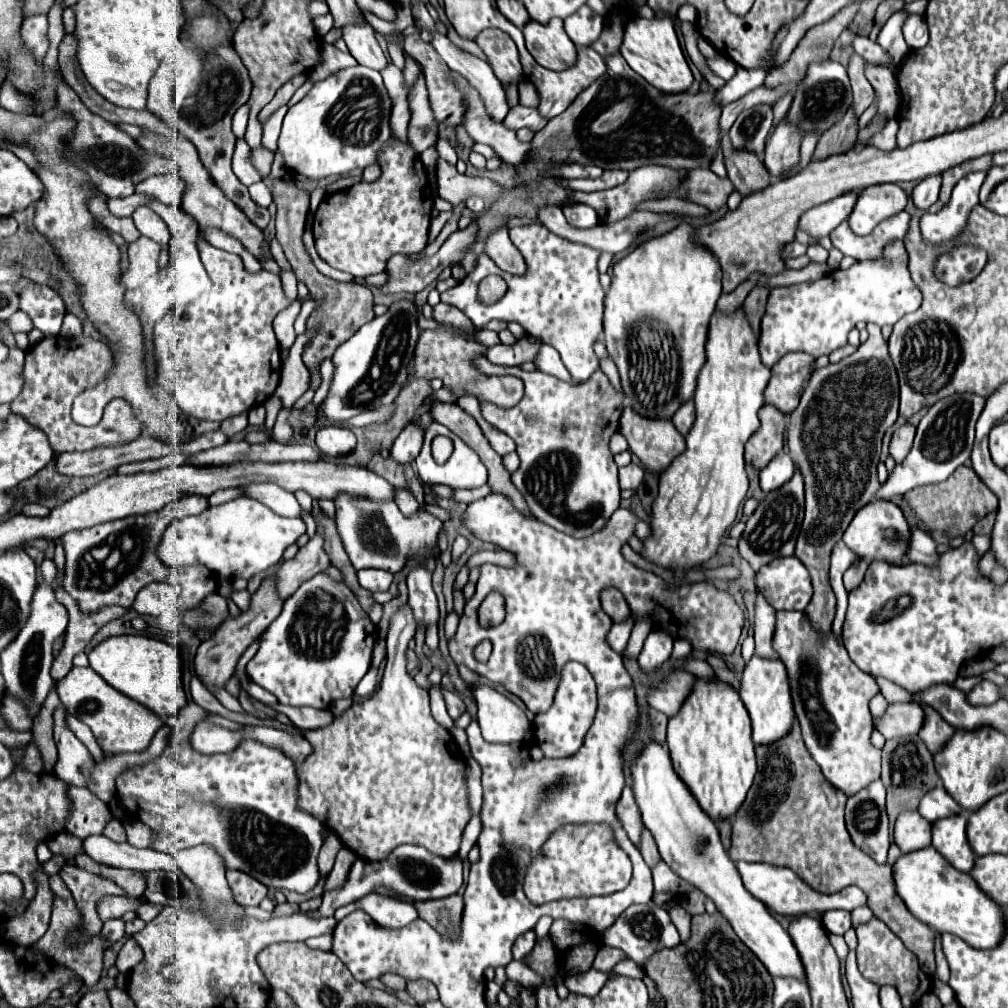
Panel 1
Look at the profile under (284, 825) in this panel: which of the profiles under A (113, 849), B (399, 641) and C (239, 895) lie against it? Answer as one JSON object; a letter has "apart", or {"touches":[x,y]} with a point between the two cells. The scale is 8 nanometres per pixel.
{"A":{"touches":[160,851]},"B":{"touches":[299,808]},"C":{"touches":[251,877]}}

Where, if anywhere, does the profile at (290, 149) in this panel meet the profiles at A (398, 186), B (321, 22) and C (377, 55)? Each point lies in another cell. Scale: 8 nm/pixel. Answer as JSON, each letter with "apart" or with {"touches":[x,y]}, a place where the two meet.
{"A":{"touches":[383,146]},"B":"apart","C":{"touches":[369,67]}}

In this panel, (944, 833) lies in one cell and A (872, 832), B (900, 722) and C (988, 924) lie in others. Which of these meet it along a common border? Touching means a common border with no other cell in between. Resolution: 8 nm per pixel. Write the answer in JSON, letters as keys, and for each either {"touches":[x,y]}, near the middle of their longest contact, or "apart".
{"A":"apart","B":"apart","C":{"touches":[947,860]}}

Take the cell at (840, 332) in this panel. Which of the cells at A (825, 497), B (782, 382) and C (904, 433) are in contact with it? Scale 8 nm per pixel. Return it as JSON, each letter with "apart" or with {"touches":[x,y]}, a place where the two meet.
{"A":{"touches":[874,323]},"B":{"touches":[793,351]},"C":"apart"}

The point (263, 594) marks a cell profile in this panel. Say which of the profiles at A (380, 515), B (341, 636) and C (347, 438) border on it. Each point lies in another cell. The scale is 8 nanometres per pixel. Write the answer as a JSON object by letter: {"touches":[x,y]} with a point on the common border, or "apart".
{"A":"apart","B":{"touches":[272,621]},"C":"apart"}

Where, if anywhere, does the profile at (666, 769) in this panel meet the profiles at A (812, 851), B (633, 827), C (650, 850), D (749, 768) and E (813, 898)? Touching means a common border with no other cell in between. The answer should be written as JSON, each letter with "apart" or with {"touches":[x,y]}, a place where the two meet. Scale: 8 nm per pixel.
{"A":{"touches":[730,857]},"B":{"touches":[638,806]},"C":{"touches":[655,842]},"D":{"touches":[688,789]},"E":{"touches":[749,891]}}

